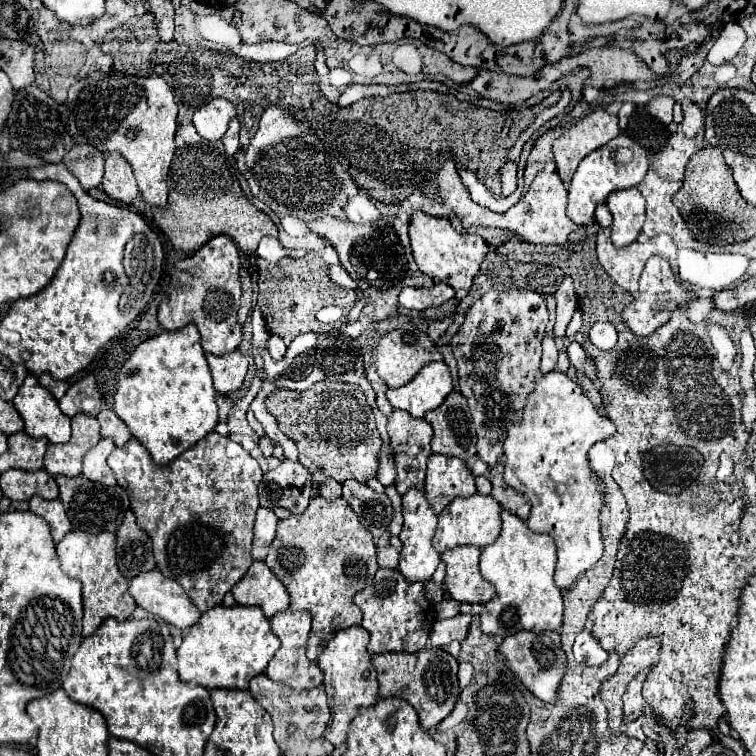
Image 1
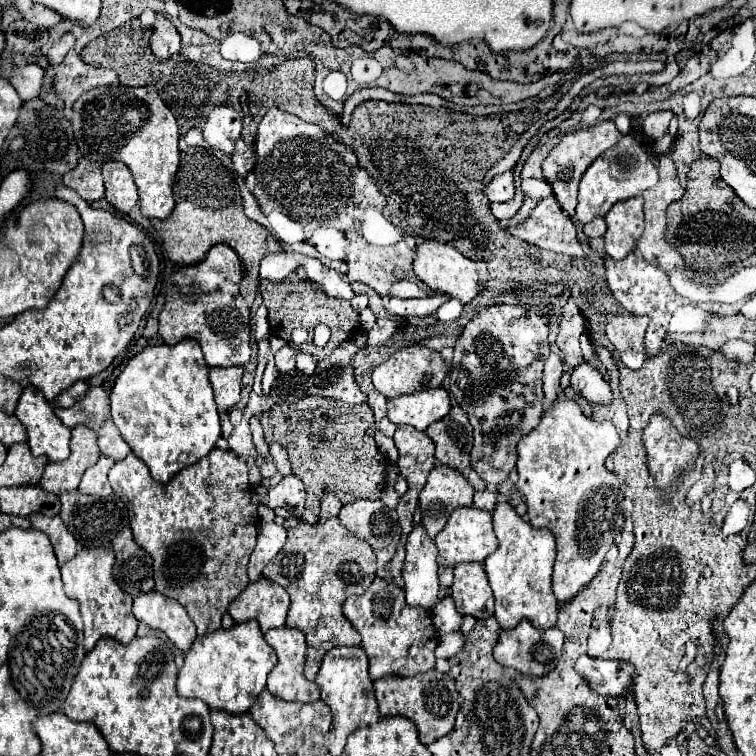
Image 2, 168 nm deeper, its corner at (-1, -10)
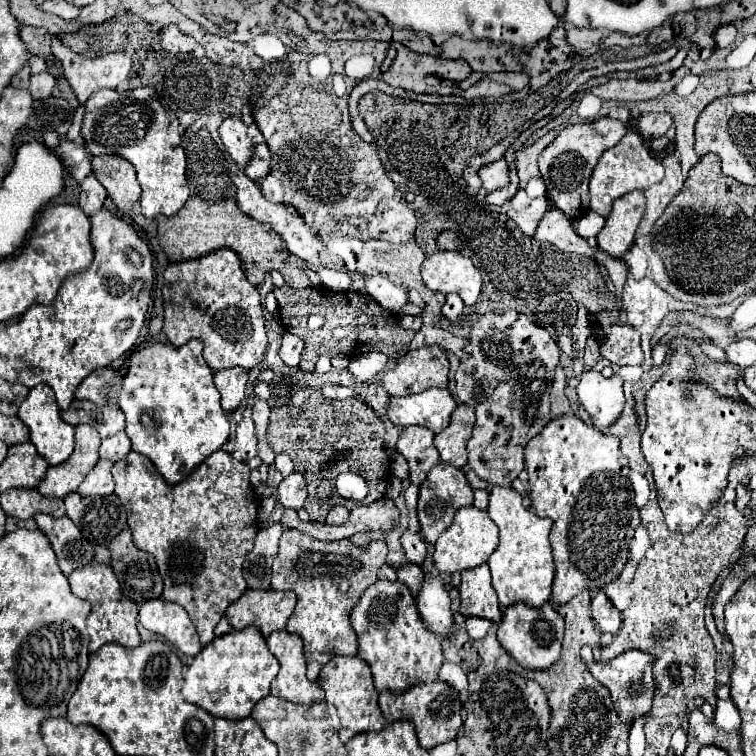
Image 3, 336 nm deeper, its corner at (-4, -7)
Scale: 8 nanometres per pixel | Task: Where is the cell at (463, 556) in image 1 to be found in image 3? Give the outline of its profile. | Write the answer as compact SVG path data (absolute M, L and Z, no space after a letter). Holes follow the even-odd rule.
M483 563L473 569L465 569L461 573L461 613L465 617L483 617L489 621L501 621L501 609L497 601L497 593L491 585L489 567Z

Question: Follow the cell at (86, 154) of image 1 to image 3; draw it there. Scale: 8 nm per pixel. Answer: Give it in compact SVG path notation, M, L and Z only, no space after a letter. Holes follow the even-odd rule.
M89 175L83 183L81 183L81 195L79 195L79 207L85 211L85 215L93 215L99 213L103 209L103 201L107 197L107 191L103 189L103 185L95 179L95 175Z

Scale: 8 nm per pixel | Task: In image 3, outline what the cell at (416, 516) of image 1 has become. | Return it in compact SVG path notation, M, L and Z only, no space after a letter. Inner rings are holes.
M429 573L425 577L423 589L417 597L417 607L431 633L441 637L451 637L455 633L455 619L451 613L449 593L435 573Z

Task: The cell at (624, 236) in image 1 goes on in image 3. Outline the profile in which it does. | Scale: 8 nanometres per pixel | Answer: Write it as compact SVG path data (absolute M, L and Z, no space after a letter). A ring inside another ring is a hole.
M643 191L627 193L613 203L613 211L607 215L603 229L597 233L597 245L607 255L621 259L635 239L635 229L645 211Z

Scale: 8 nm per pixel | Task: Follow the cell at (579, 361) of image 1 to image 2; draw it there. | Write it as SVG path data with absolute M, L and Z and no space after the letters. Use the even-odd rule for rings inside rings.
M590 362L580 364L572 370L572 388L578 390L590 404L608 404L612 400L612 392L604 376Z

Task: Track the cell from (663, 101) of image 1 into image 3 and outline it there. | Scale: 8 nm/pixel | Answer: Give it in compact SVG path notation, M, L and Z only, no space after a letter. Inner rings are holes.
M645 113L637 121L637 129L645 139L655 139L667 133L671 127L671 115L669 113Z

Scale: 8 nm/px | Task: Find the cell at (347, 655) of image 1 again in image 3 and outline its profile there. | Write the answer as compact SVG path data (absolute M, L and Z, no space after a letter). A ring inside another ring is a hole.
M333 657L319 673L319 685L325 691L325 701L337 707L341 719L341 741L347 743L351 737L365 733L365 731L381 731L387 721L377 705L377 689L373 687L371 669L359 657Z

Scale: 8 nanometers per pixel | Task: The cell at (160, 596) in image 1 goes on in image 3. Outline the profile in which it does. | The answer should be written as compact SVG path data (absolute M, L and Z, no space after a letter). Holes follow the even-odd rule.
M153 599L153 601L141 603L139 623L145 629L165 637L183 655L195 657L203 649L187 611L177 603L169 603L165 599Z

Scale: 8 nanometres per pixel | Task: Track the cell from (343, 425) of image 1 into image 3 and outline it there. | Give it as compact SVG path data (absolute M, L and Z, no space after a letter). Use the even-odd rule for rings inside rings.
M309 387L295 391L287 405L271 409L267 443L275 453L287 453L295 463L295 471L299 471L305 477L309 497L303 509L309 513L311 521L323 523L329 509L335 505L343 505L351 511L357 505L369 505L385 495L387 481L391 475L391 459L383 447L385 427L363 427L363 425L365 425L363 419L357 419L357 411L347 409L347 401L327 399L323 397L319 389L309 389ZM343 471L361 475L367 481L369 495L363 501L347 501L341 495L333 493L333 499L329 499L327 503L321 503L315 493L315 487L319 485L319 481L323 477L333 481Z

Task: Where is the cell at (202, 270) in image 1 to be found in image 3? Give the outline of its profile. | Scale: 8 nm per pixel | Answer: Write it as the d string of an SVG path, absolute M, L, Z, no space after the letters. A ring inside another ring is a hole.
M225 247L199 259L171 263L163 277L163 333L175 347L185 345L189 339L203 341L203 357L213 371L237 365L253 369L263 361L269 341L261 297L247 281L237 253Z

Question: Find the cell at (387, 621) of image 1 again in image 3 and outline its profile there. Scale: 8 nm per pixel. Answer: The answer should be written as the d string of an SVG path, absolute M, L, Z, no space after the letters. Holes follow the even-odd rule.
M379 579L365 589L351 613L351 625L359 637L357 657L371 667L377 691L403 693L417 683L429 683L439 677L443 665L441 643L421 621L415 597L401 581Z

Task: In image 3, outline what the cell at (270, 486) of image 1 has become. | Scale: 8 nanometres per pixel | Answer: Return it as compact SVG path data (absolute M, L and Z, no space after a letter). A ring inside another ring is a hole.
M295 471L289 477L285 477L277 487L277 499L283 507L301 509L307 499L307 483L305 483L303 475Z

